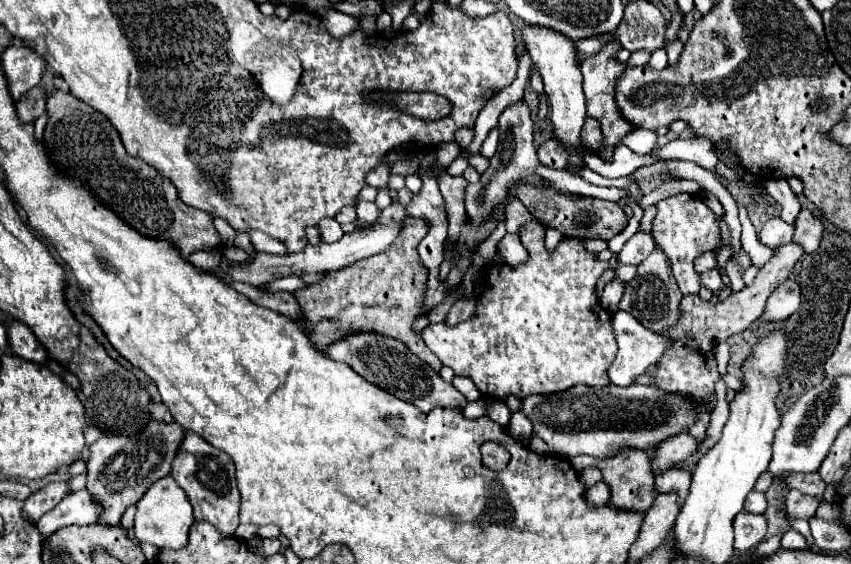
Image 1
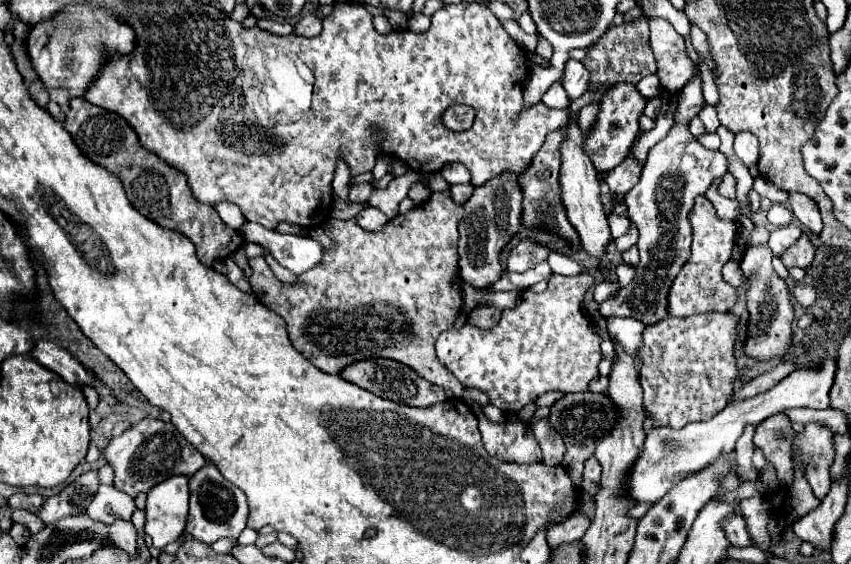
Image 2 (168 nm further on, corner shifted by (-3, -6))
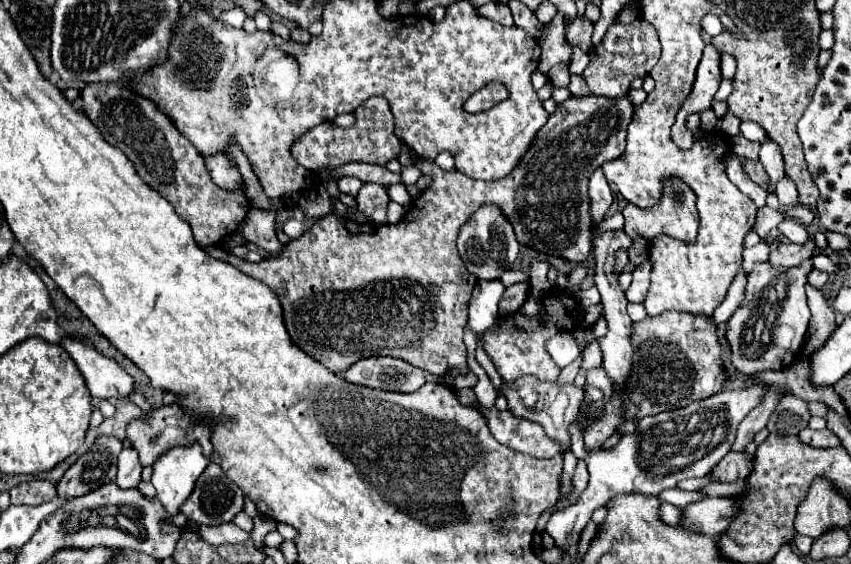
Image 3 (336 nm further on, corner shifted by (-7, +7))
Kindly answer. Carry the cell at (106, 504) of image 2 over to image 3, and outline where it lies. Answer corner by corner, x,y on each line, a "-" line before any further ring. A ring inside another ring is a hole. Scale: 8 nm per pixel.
124,448
118,458
118,474
114,478
114,484
126,488
136,488
140,482
142,466
138,462
138,454
134,448

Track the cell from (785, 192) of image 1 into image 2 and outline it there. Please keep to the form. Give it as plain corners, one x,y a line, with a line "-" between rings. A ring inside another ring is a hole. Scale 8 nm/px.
786,225
786,227
772,231
768,245
770,245
774,257
780,257
792,243
796,243
800,239
800,235
802,235
802,229
796,225

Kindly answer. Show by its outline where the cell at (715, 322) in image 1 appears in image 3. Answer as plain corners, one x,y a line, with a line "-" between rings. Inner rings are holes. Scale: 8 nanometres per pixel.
670,310
666,314
658,314
654,318
644,318
634,324
632,332
634,340
634,366
630,376
630,406
634,412
622,412
622,398
612,396
610,402
604,404
604,418
596,422
584,434
584,446
590,452
602,448
602,442
614,434
618,422
624,416
628,418
644,418
650,414
660,414
666,410
678,410
690,406
690,402
698,402
710,398
724,388
726,370
722,360
722,348
718,342
714,318
706,314
686,314

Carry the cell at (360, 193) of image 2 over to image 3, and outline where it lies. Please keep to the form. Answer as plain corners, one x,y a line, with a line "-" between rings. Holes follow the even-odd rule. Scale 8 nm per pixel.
342,176
338,180
338,186
340,186
340,192
350,194
350,196
356,196
358,190
360,190
360,186
362,186
362,182
358,178
354,178
354,176

